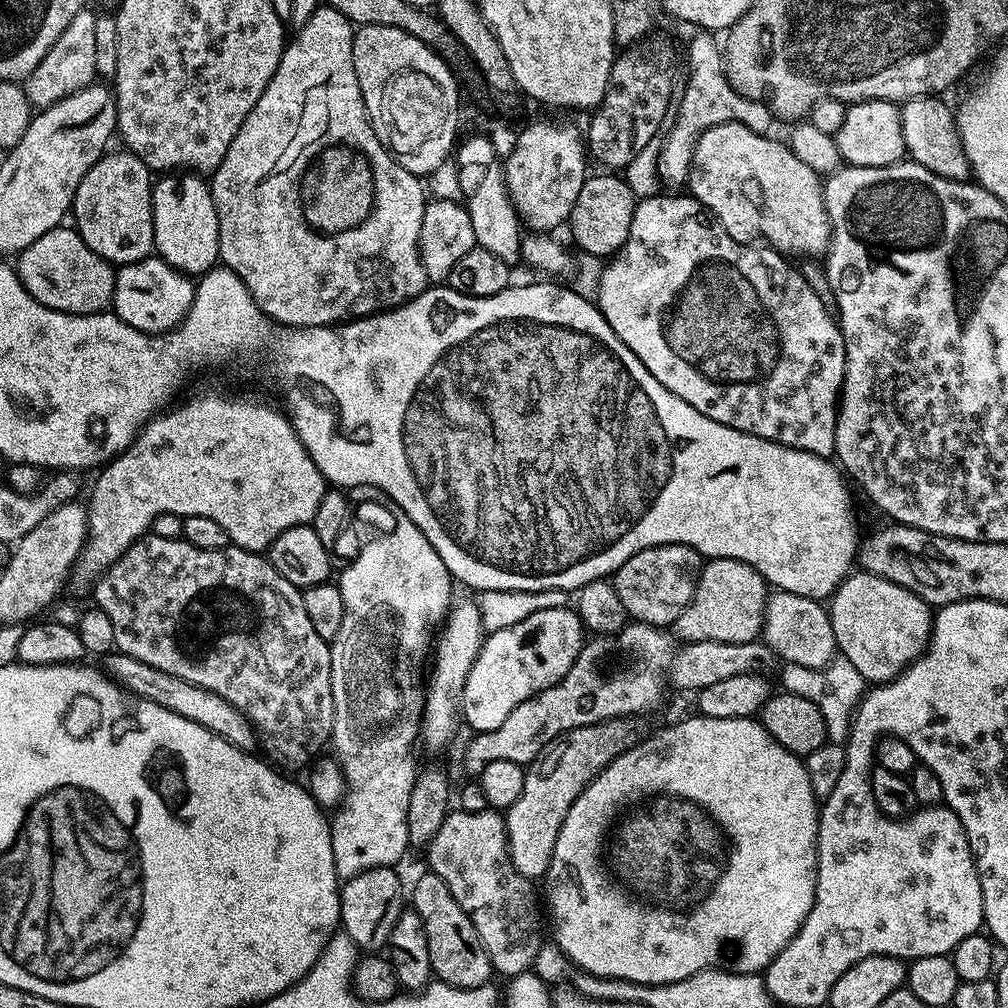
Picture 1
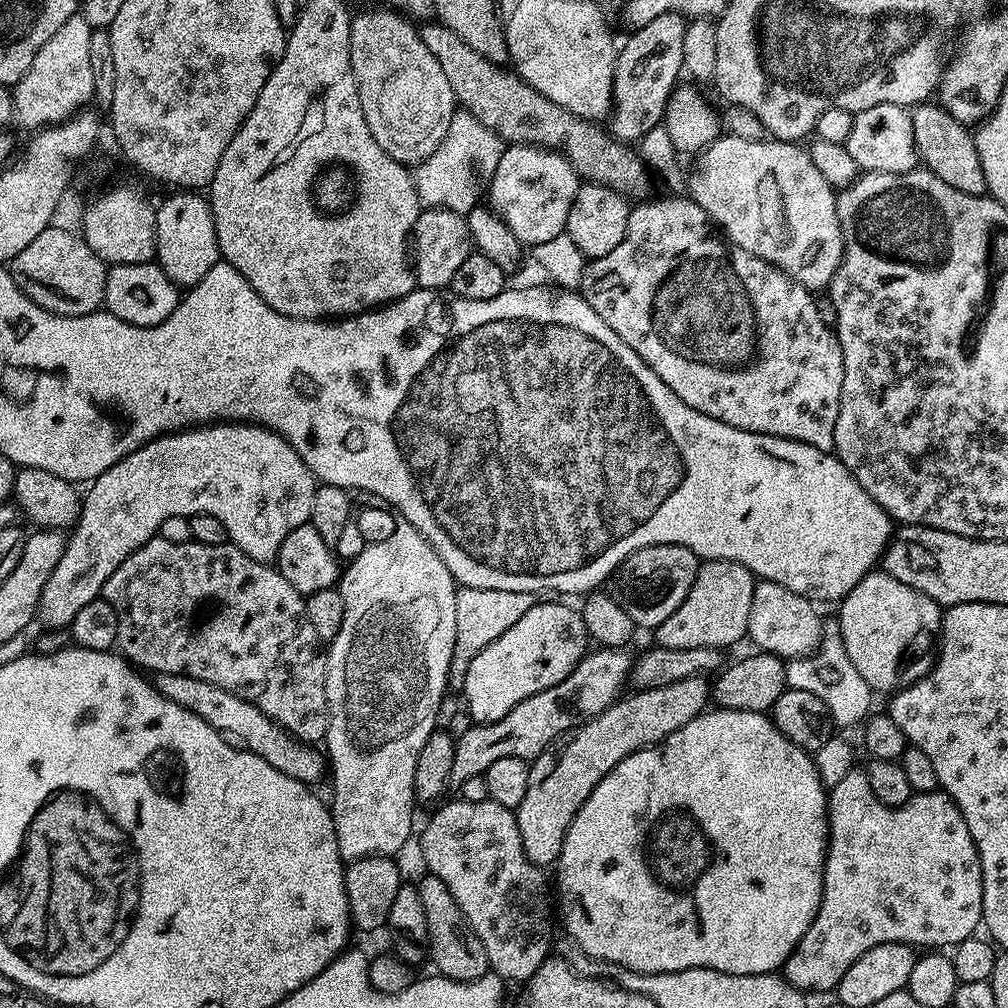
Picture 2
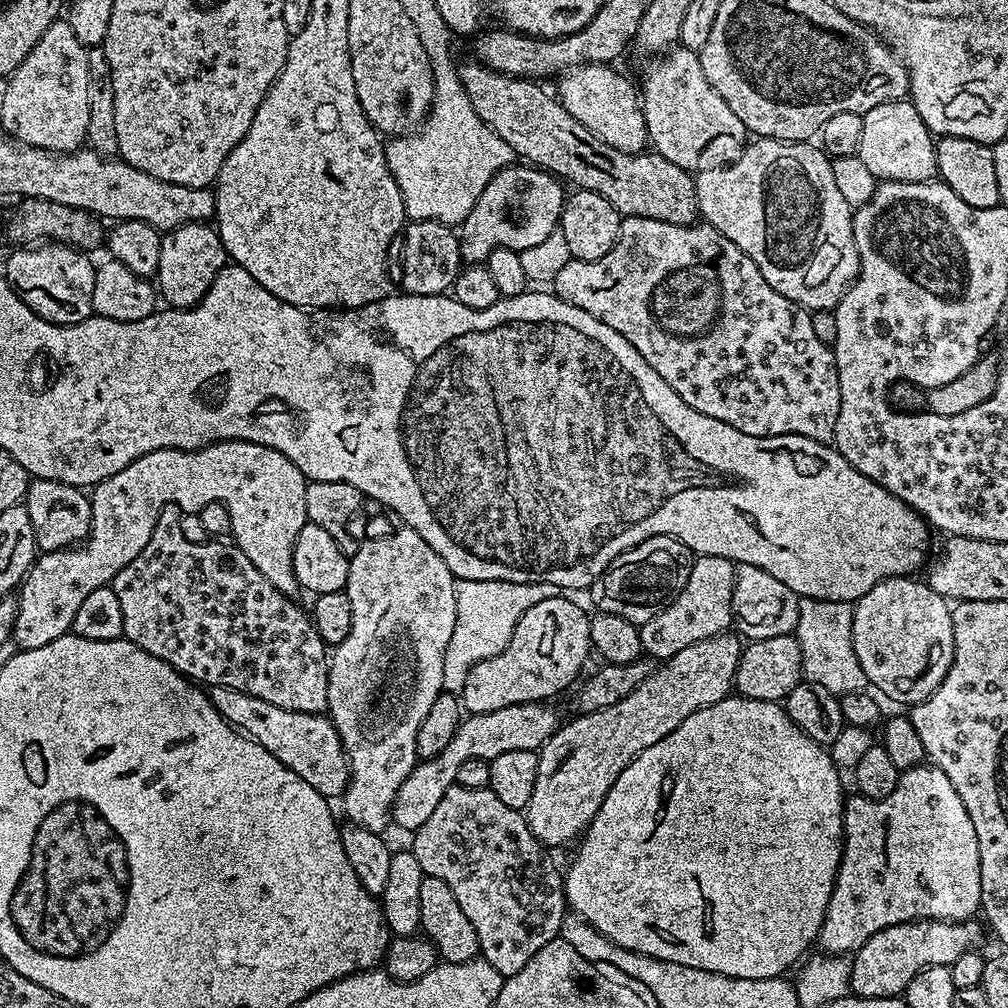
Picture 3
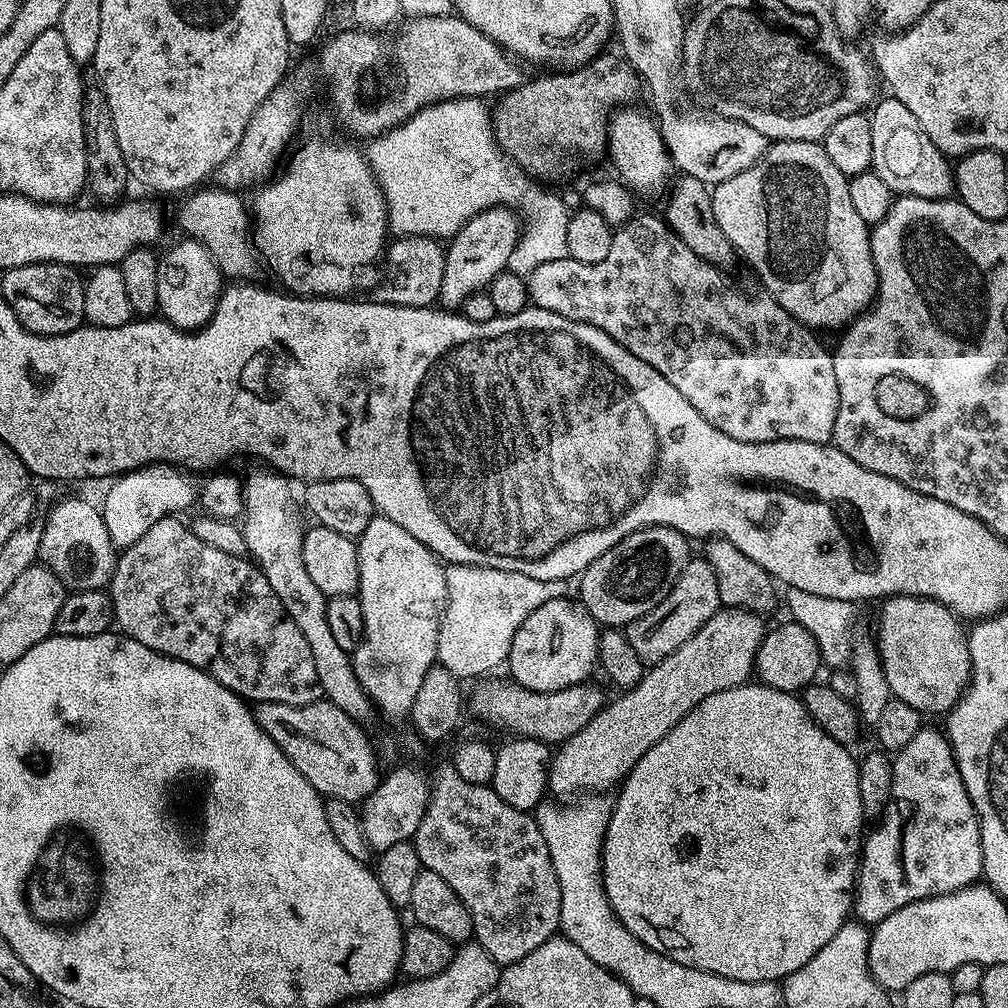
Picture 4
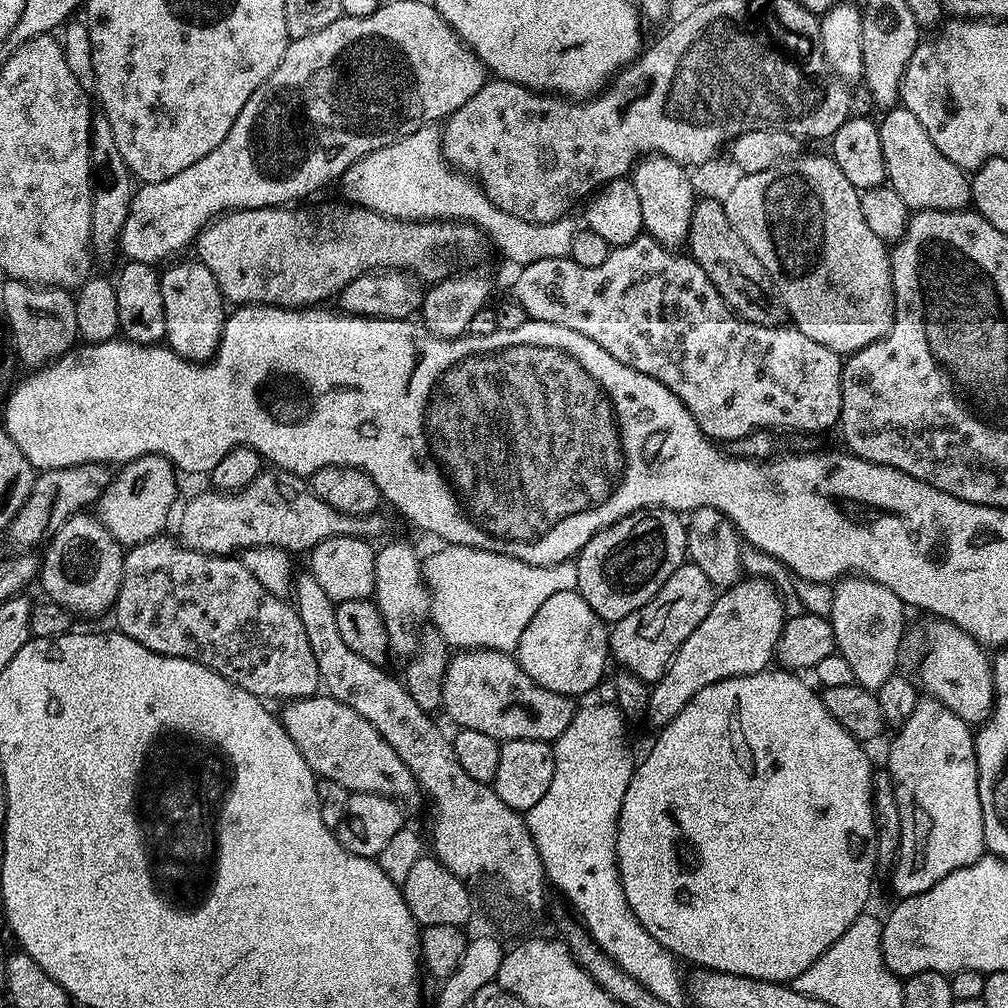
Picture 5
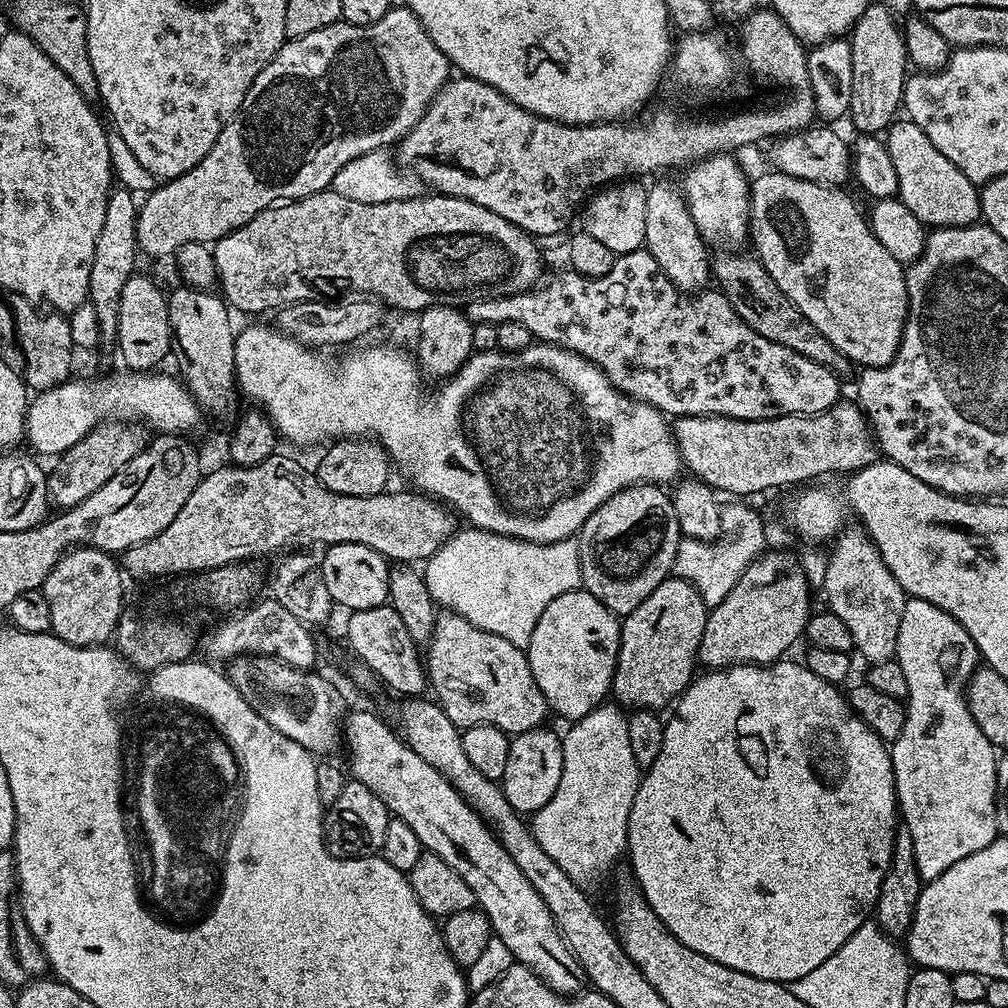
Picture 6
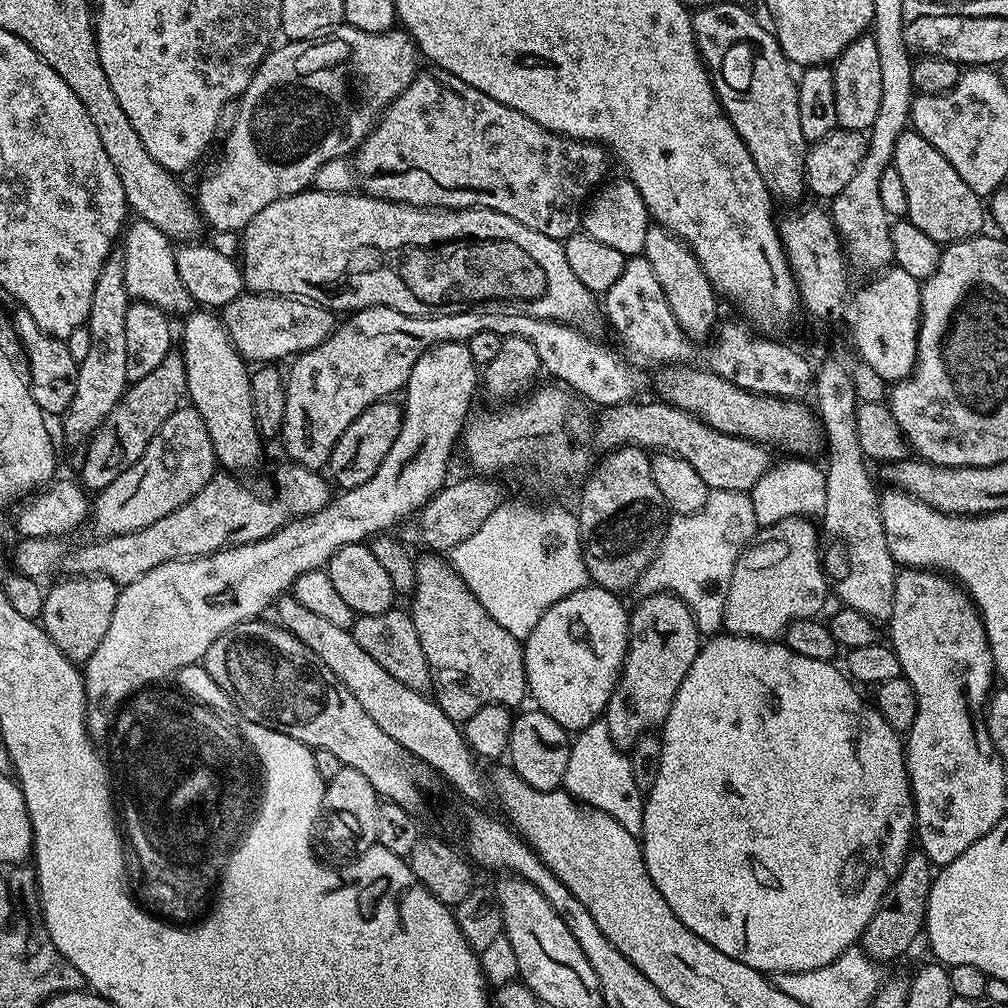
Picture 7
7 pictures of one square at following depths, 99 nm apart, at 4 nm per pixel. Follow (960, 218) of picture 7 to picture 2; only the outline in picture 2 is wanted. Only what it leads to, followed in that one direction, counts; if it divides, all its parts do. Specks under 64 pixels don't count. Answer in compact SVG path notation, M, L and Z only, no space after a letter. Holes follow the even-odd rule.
M879 104L870 110L855 113L854 130L846 147L854 158L857 169L864 172L911 172L917 167L918 157L914 142L912 112L902 104Z

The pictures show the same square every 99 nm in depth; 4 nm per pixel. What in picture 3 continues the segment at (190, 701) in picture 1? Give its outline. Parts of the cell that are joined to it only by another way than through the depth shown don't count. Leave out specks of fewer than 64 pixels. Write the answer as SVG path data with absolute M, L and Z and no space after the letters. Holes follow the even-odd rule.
M212 688L210 699L218 714L222 714L222 718L233 728L270 750L282 766L294 770L302 782L310 782L318 794L329 798L343 797L348 786L348 756L344 753L338 730L327 715L282 710L282 706L262 702L262 698L229 688Z

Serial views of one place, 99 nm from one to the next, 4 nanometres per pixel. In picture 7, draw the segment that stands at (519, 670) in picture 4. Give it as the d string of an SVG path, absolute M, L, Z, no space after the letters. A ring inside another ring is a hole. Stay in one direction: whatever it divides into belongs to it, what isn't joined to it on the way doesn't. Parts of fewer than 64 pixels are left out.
M589 586L562 598L562 602L554 602L542 618L538 618L538 626L523 641L524 669L528 683L528 696L535 707L544 712L558 726L565 728L569 734L581 732L595 720L601 719L607 708L612 691L620 680L620 672L624 669L624 658L628 655L628 621L629 609L619 595L607 592L605 588Z

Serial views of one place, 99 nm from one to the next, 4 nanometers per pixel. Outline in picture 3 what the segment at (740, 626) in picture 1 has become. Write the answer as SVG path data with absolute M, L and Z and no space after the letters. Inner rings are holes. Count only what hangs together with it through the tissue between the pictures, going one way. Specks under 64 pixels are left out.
M696 556L692 561L690 578L686 578L686 586L672 599L670 606L639 625L643 651L651 659L663 662L678 654L678 650L686 650L686 646L702 642L702 638L728 632L734 624L732 591L735 577L736 564L732 560L721 556Z

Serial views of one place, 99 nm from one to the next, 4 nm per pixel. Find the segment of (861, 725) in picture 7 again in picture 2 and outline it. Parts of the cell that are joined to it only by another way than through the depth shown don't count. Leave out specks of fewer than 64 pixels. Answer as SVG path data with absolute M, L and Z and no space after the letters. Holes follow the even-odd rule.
M729 708L705 710L664 740L622 758L622 762L594 786L590 798L586 798L570 822L560 858L554 865L556 880L560 883L558 916L560 912L565 930L572 935L583 955L635 972L662 974L691 968L713 968L726 974L776 972L783 969L818 914L824 897L824 860L827 857L828 792L820 781L815 759L805 748L786 738L771 715Z

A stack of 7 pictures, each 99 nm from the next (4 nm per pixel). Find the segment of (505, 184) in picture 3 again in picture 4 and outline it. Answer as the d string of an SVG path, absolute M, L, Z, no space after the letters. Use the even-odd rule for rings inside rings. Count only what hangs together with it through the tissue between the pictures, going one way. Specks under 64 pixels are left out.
M505 206L487 208L482 214L470 218L470 222L466 222L466 226L462 226L462 230L447 241L444 254L446 270L442 272L439 307L459 309L467 296L485 291L492 279L511 265L514 246L520 241L521 231L521 217Z

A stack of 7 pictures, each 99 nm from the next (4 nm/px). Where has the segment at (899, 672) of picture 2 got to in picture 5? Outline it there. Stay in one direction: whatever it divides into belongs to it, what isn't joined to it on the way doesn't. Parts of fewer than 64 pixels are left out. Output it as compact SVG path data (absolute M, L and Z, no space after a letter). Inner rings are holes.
M925 620L928 621L921 628L909 627L905 631L902 645L903 667L908 667L909 673L920 672L919 687L931 699L940 700L942 706L958 714L958 718L962 718L970 726L983 724L996 701L992 662L985 645L977 642L973 636L966 634L966 630L954 626L949 620Z

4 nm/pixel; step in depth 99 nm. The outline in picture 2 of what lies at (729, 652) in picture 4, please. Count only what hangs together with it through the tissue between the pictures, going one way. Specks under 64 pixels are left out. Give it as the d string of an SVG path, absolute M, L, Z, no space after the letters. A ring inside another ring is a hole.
M691 676L682 682L670 682L670 686L658 686L645 692L633 691L631 695L625 695L617 700L602 714L598 714L585 724L577 724L531 761L526 798L522 798L522 802L514 811L518 822L518 834L522 834L522 846L532 864L555 865L560 858L562 842L566 838L570 822L578 814L586 798L590 798L594 786L598 786L598 782L602 782L602 778L606 778L606 774L610 774L610 770L614 770L614 766L618 766L622 758L664 740L670 734L674 734L674 730L686 726L686 722L690 722L705 711L710 704L710 684L704 676Z

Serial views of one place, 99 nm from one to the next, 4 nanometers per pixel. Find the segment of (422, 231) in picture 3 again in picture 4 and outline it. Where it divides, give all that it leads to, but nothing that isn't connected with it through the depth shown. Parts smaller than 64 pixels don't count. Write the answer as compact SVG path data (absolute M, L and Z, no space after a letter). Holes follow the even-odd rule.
M401 236L393 239L387 245L386 259L383 261L388 273L381 278L380 285L376 288L375 303L415 308L433 307L439 301L442 290L442 272L446 270L445 251L445 245L430 236Z

